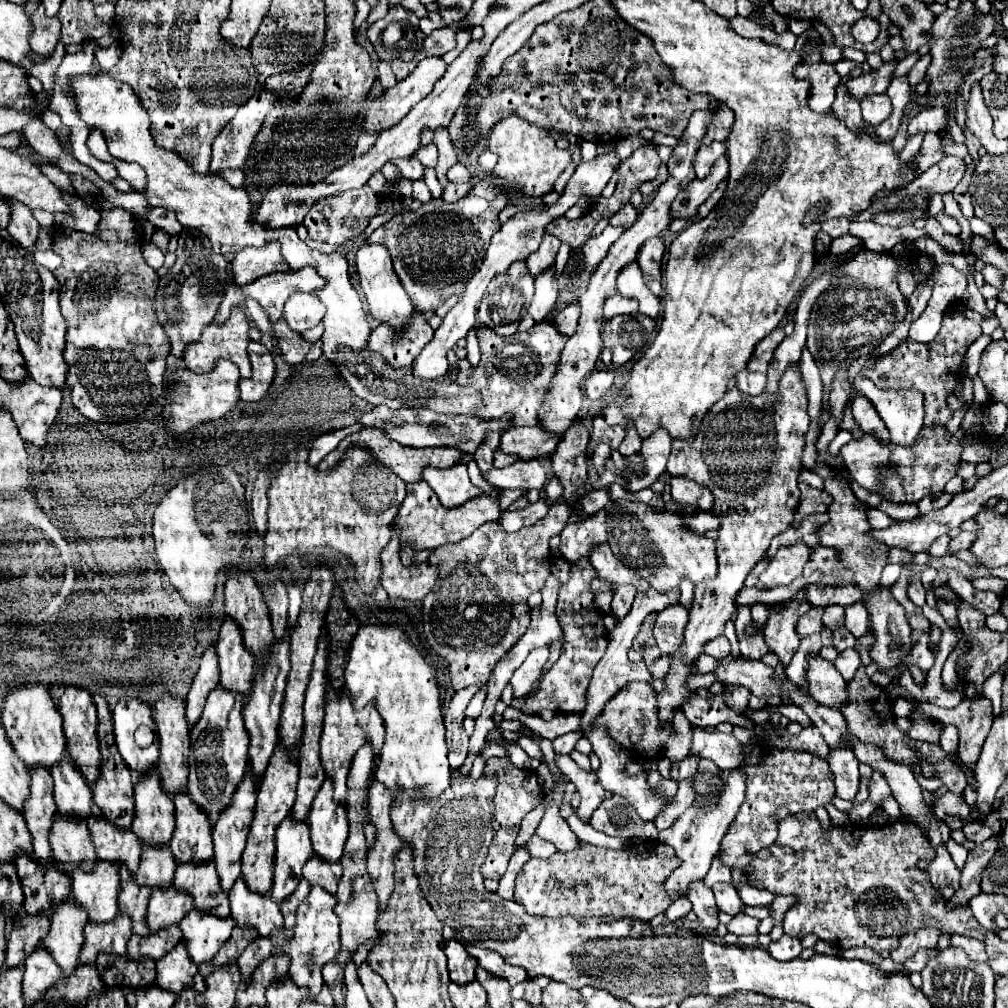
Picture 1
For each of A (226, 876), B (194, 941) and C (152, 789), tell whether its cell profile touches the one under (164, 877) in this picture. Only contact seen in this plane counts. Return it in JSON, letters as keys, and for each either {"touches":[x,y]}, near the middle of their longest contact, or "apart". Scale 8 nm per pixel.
{"A":"apart","B":"apart","C":{"touches":[153,849]}}

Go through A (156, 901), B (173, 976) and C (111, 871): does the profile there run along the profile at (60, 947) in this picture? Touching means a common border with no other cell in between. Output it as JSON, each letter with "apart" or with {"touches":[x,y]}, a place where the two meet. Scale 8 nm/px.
{"A":"apart","B":"apart","C":{"touches":[80,909]}}

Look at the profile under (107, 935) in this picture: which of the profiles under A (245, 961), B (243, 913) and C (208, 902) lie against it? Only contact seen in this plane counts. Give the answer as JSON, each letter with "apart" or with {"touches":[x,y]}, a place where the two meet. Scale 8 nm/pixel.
{"A":"apart","B":"apart","C":"apart"}

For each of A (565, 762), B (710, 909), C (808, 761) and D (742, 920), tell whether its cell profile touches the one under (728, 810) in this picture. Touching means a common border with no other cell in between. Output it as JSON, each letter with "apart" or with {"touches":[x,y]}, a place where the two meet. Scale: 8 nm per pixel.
{"A":"apart","B":{"touches":[692,884]},"C":{"touches":[736,812]},"D":"apart"}

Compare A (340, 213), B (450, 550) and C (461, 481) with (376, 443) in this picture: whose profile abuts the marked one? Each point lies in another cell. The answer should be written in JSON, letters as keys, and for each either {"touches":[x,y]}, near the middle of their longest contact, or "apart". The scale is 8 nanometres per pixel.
{"A":"apart","B":"apart","C":{"touches":[438,468]}}

